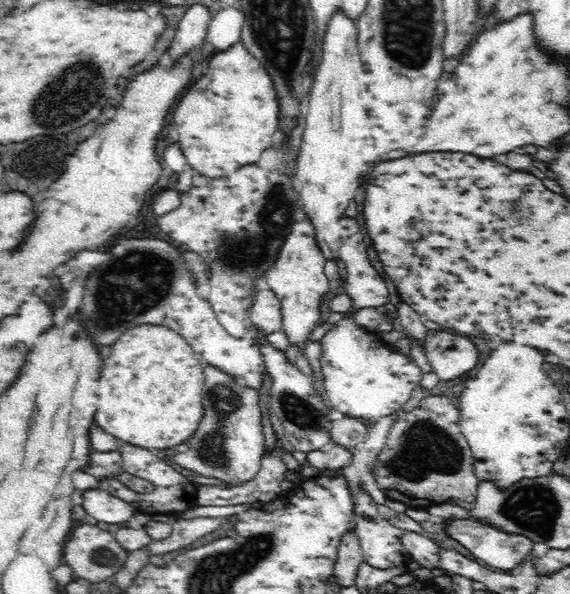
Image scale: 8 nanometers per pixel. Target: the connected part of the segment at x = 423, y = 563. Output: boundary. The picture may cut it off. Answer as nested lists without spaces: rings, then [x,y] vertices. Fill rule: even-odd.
[[[406,531],[405,535],[400,537],[400,542],[411,554],[411,558],[417,562],[419,573],[430,575],[441,573],[437,555],[440,543],[437,538],[428,538],[416,532]]]

